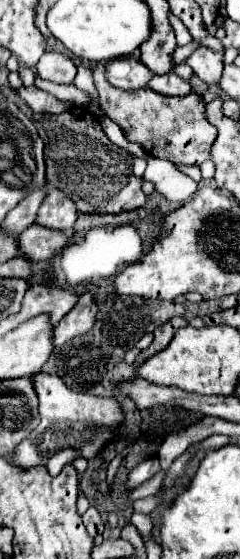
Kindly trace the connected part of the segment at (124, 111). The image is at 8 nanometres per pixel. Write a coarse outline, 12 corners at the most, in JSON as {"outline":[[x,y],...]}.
{"outline":[[112,87],[100,109],[148,155],[202,165],[216,141],[198,93]]}

